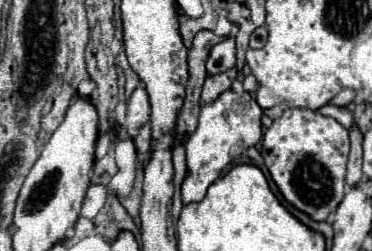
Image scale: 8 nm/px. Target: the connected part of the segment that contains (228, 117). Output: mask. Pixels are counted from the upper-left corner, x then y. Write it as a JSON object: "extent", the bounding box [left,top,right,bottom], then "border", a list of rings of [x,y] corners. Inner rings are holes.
{"extent":[181,91,263,203],"border":[[[225,91],[221,93],[211,105],[203,105],[199,111],[199,125],[195,133],[187,139],[187,175],[181,185],[181,199],[183,203],[201,201],[205,197],[207,187],[221,175],[221,171],[233,161],[233,157],[241,155],[241,151],[257,145],[263,137],[261,129],[261,107],[249,93],[235,93]]]}

